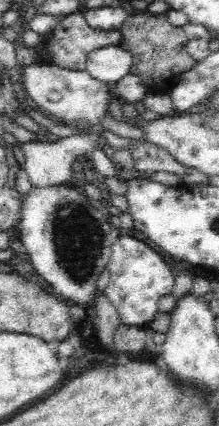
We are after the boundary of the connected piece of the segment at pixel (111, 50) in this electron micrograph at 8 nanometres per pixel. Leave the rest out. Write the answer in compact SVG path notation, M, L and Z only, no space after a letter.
M110 45L99 47L87 55L85 70L94 79L113 85L124 75L130 74L132 54L125 47Z

